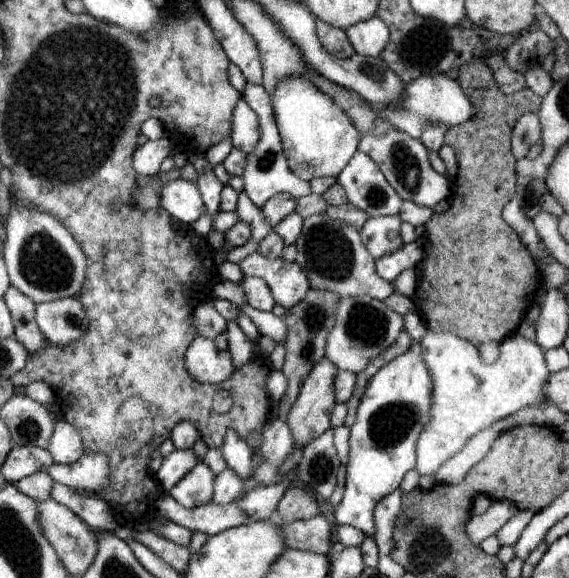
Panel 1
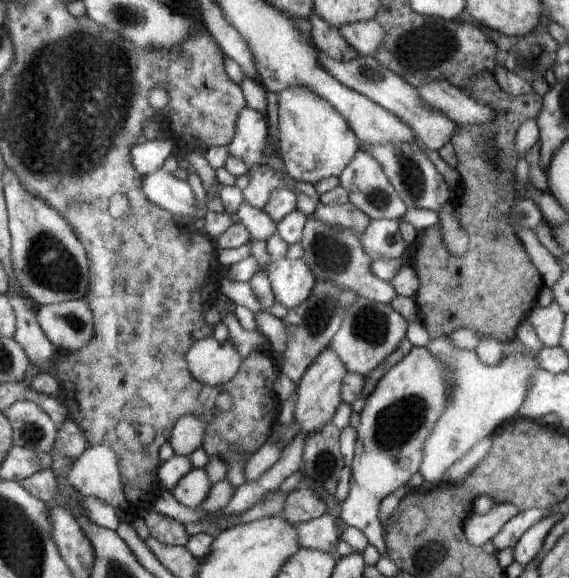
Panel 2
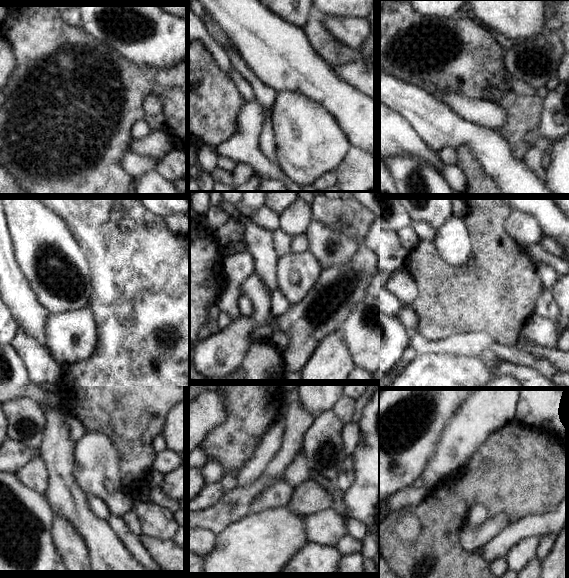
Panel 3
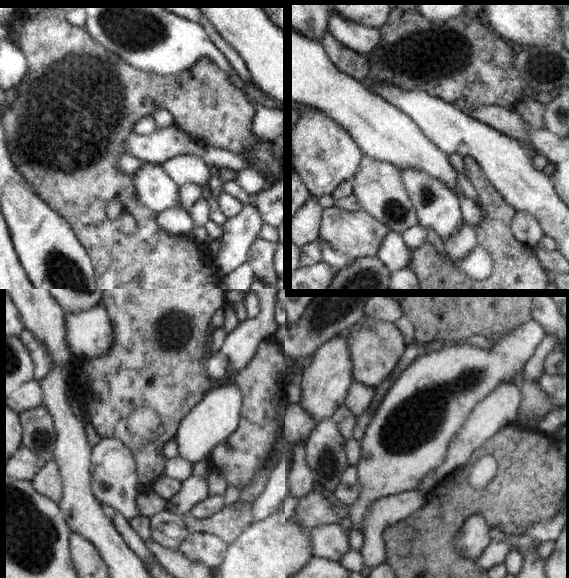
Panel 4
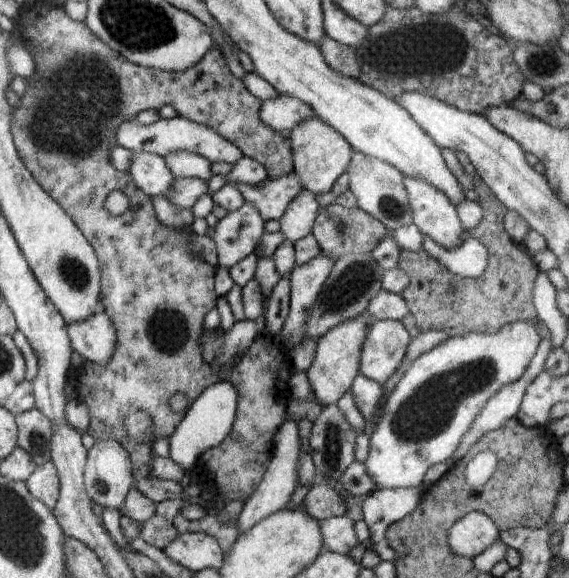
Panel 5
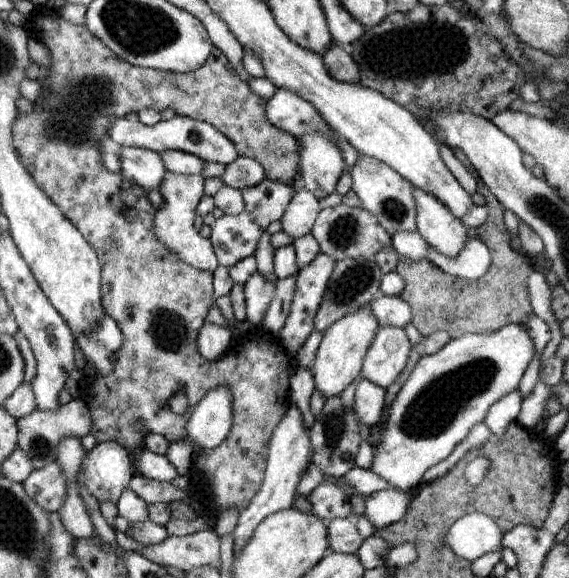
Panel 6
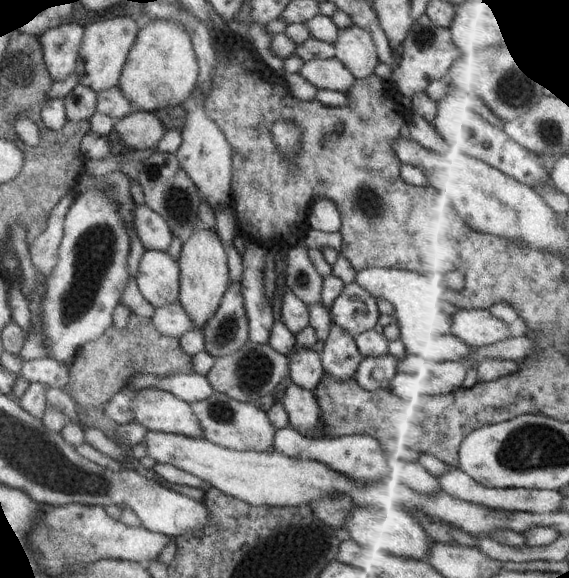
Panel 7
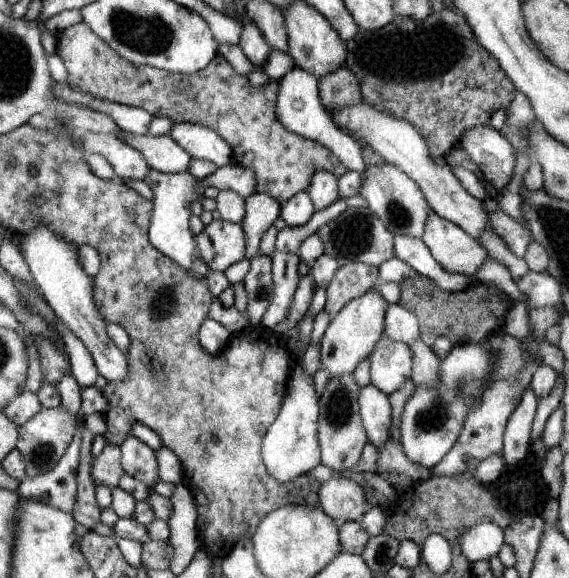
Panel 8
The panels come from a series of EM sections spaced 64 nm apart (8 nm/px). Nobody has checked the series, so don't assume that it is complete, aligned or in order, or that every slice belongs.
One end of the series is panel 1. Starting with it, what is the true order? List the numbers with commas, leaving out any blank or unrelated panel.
1, 2, 3, 4, 5, 6, 7, 8

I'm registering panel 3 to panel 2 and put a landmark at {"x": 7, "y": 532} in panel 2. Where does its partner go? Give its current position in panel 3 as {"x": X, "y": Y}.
{"x": 0, "y": 524}

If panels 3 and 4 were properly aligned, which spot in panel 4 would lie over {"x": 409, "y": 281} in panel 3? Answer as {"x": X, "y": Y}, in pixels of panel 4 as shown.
{"x": 416, "y": 280}

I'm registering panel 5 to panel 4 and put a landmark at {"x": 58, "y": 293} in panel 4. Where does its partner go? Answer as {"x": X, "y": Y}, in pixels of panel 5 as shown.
{"x": 52, "y": 294}

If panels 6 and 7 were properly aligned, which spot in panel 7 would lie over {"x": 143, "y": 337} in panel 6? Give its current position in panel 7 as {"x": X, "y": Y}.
{"x": 387, "y": 185}

